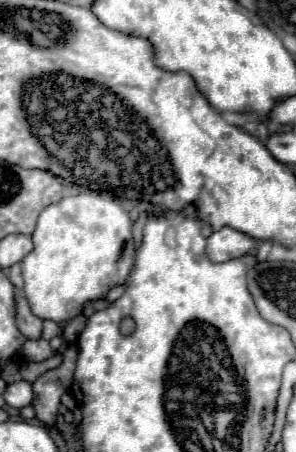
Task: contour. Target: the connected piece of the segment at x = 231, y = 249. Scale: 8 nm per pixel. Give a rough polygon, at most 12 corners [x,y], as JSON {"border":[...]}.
{"border":[[232,227],[214,231],[206,241],[212,263],[246,255],[256,241]]}

